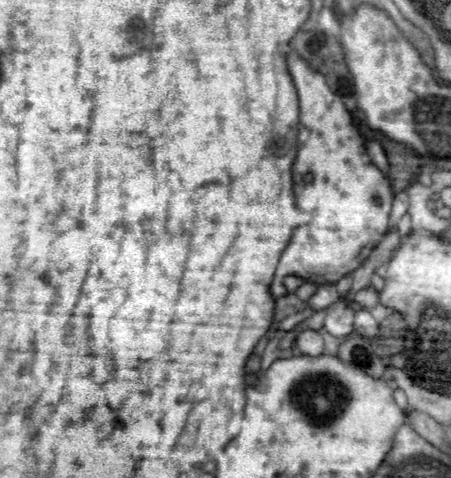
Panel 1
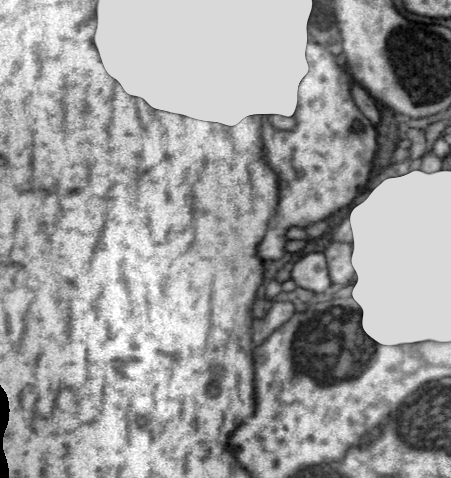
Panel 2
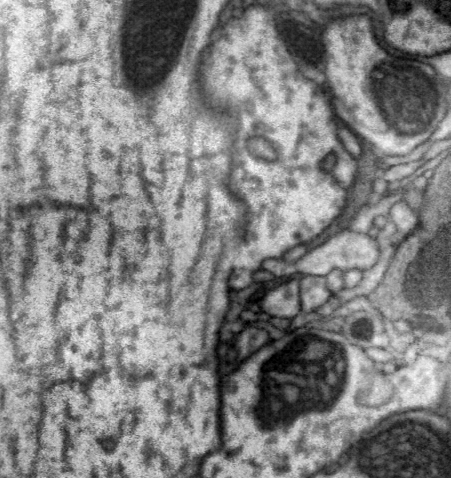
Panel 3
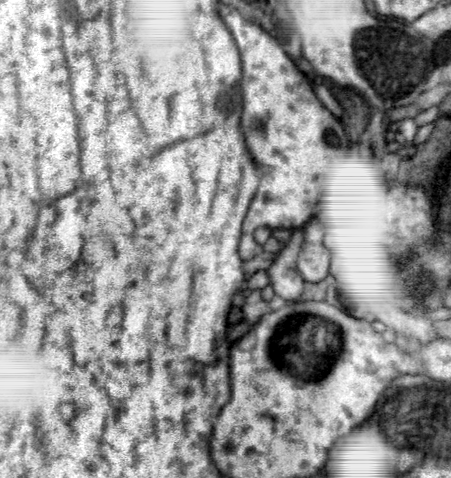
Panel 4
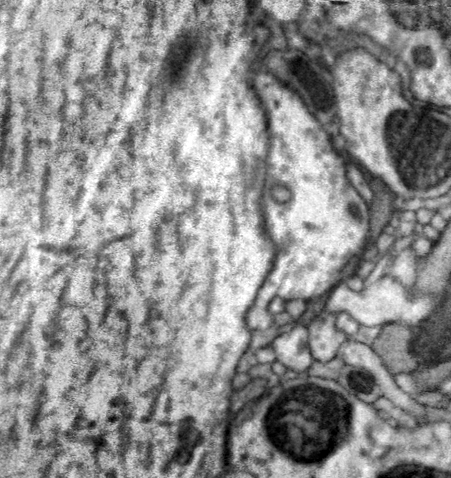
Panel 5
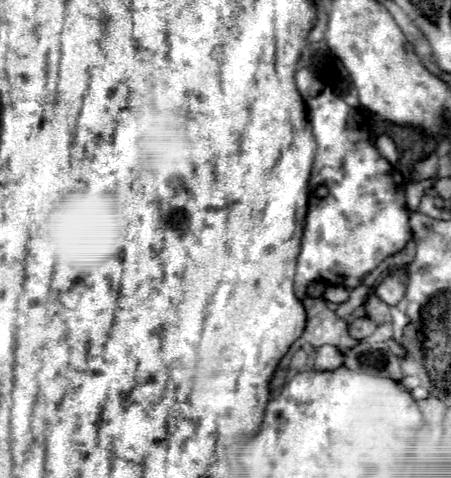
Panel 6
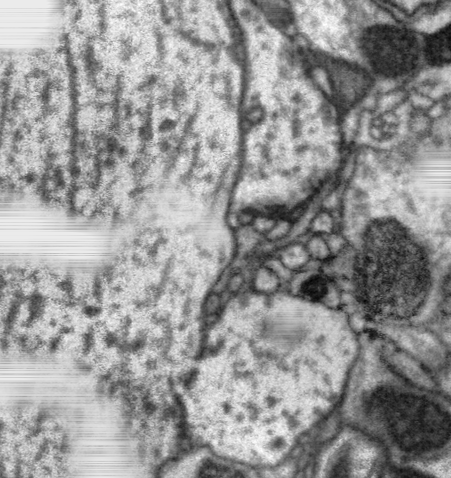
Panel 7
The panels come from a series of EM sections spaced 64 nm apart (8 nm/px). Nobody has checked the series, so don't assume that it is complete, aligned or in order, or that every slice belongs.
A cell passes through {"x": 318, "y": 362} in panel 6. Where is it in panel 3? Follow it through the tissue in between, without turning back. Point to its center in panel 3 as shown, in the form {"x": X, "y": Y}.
{"x": 283, "y": 303}

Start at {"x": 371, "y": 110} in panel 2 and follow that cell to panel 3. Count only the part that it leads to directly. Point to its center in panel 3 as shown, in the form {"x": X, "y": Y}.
{"x": 351, "y": 142}

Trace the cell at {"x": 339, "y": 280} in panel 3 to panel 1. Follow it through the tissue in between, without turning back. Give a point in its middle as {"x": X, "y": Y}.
{"x": 368, "y": 297}

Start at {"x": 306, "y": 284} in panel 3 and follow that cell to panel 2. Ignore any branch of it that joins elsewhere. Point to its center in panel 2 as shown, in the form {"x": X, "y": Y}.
{"x": 342, "y": 264}

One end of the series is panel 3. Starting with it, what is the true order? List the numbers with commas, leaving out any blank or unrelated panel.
3, 2, 5, 4, 1, 7, 6

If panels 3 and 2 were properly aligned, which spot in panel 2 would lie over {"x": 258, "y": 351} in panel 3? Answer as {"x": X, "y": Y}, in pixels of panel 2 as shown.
{"x": 287, "y": 323}

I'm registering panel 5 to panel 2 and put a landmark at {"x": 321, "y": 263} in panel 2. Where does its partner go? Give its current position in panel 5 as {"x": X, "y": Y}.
{"x": 302, "y": 339}

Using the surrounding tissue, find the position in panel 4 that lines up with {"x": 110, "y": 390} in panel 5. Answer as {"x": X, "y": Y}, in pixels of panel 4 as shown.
{"x": 105, "y": 335}

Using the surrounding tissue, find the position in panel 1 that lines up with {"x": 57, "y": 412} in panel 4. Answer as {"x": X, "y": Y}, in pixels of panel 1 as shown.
{"x": 64, "y": 426}

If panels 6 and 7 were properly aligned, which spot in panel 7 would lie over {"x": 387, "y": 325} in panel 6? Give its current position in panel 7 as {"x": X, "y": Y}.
{"x": 322, "y": 252}

